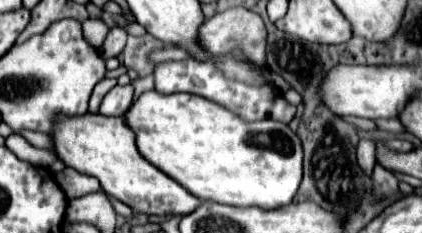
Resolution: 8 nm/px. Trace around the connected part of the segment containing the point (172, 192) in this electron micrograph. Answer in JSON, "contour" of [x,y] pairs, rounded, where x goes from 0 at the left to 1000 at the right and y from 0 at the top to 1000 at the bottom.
{"contour":[[[201,481],[201,498],[178,498],[173,515],[135,515],[135,549],[121,567],[126,644],[154,712],[225,755],[249,833],[310,884],[320,910],[372,918],[372,927],[438,927],[457,910],[476,858],[453,841],[396,747],[353,704],[320,627],[320,575],[301,549],[291,506],[239,498]]]}

